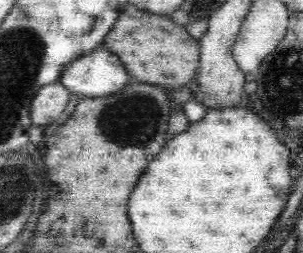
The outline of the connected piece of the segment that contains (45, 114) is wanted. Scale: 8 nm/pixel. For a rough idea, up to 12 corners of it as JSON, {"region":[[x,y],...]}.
{"region":[[59,82],[41,87],[30,106],[32,125],[57,120],[70,90]]}

